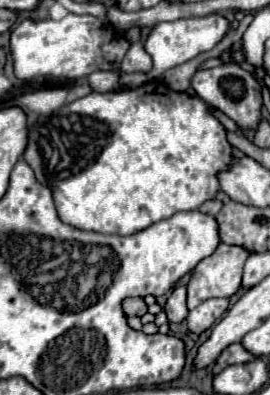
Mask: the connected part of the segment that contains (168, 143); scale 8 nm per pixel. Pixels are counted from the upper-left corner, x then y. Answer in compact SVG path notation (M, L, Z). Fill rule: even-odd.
M129 88L129 90L115 90L115 92L91 92L59 110L55 110L49 116L39 116L37 122L29 128L29 144L27 150L23 154L23 158L27 160L27 164L33 168L37 180L41 184L45 184L47 188L53 190L53 198L55 198L55 208L59 218L79 230L91 230L91 232L101 232L101 234L117 234L117 236L129 236L135 234L139 230L145 230L147 226L165 220L177 212L183 210L197 210L203 202L213 200L217 196L217 192L221 190L219 186L219 174L231 168L231 144L227 140L227 130L225 126L213 116L211 106L207 102L203 102L197 96L189 96L187 92L147 92L145 88Z

